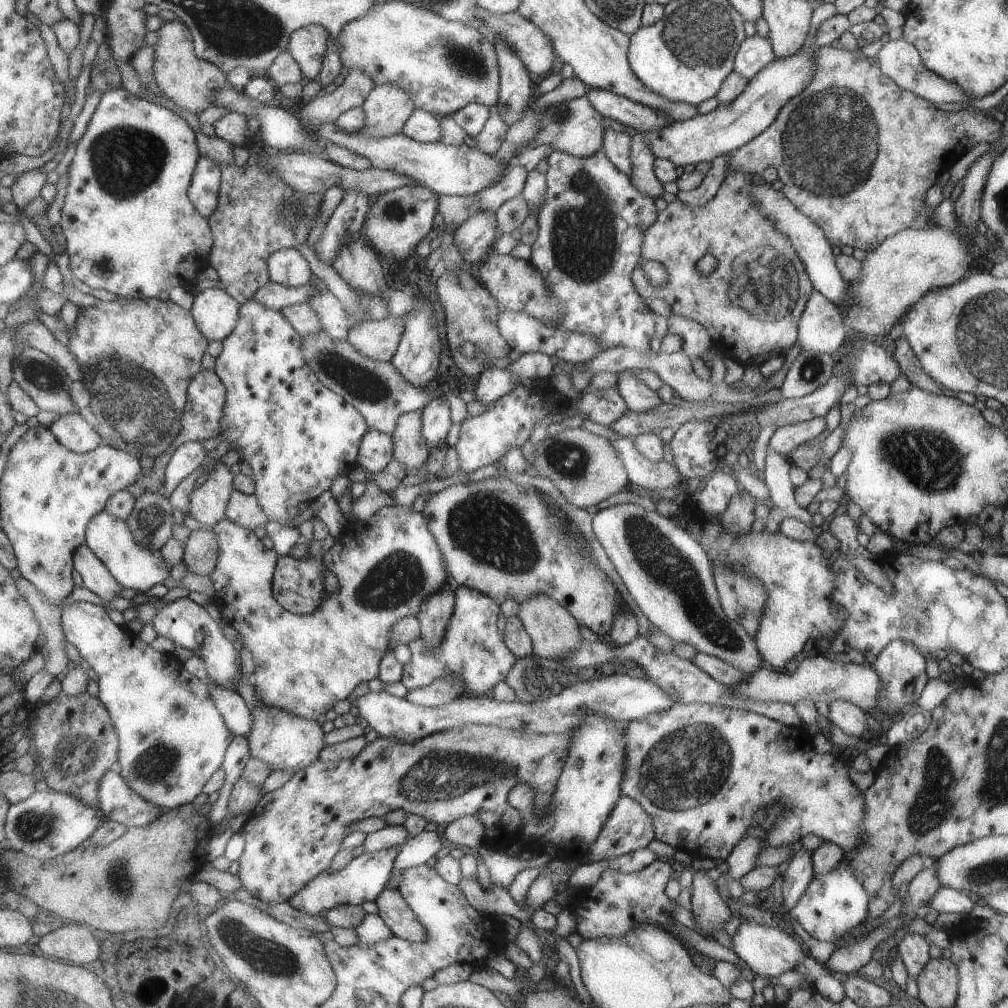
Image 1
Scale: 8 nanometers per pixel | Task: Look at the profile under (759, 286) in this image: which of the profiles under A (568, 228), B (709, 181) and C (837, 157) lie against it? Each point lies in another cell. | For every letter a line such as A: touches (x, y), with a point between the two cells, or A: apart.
A: touches (642, 236)
B: touches (706, 201)
C: touches (740, 171)

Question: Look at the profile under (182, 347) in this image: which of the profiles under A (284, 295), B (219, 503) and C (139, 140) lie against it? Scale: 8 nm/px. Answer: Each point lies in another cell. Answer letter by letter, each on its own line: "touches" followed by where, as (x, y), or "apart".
A: apart
B: apart
C: touches (136, 298)

